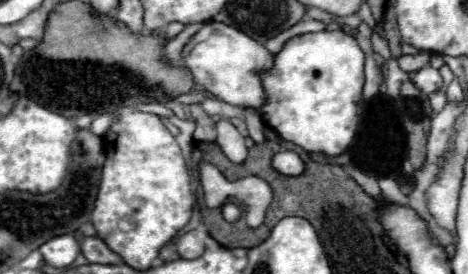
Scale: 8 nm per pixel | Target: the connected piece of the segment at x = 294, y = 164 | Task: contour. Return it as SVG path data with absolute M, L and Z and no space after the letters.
M280 151L272 157L272 167L282 175L300 175L304 171L304 163L298 153Z

